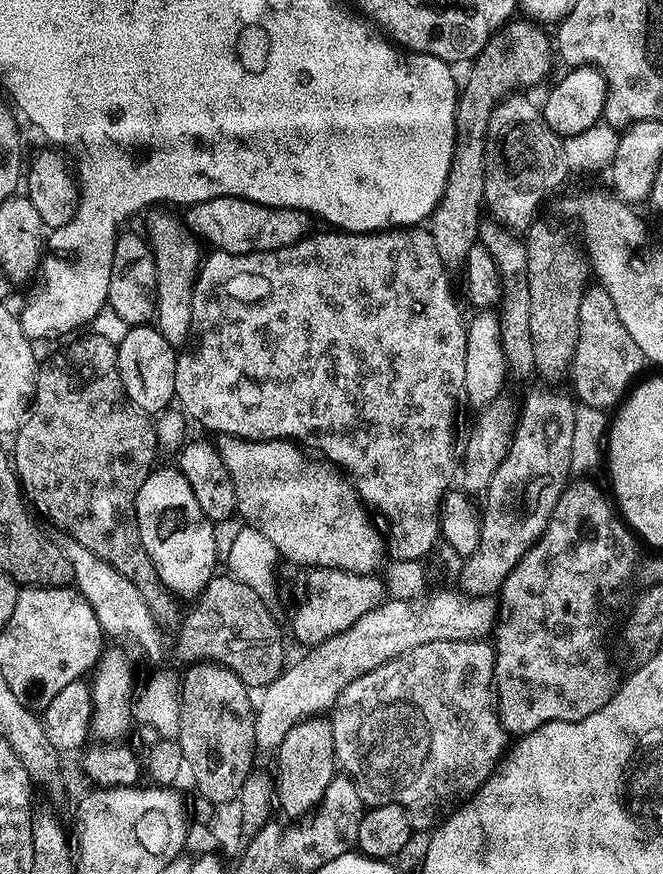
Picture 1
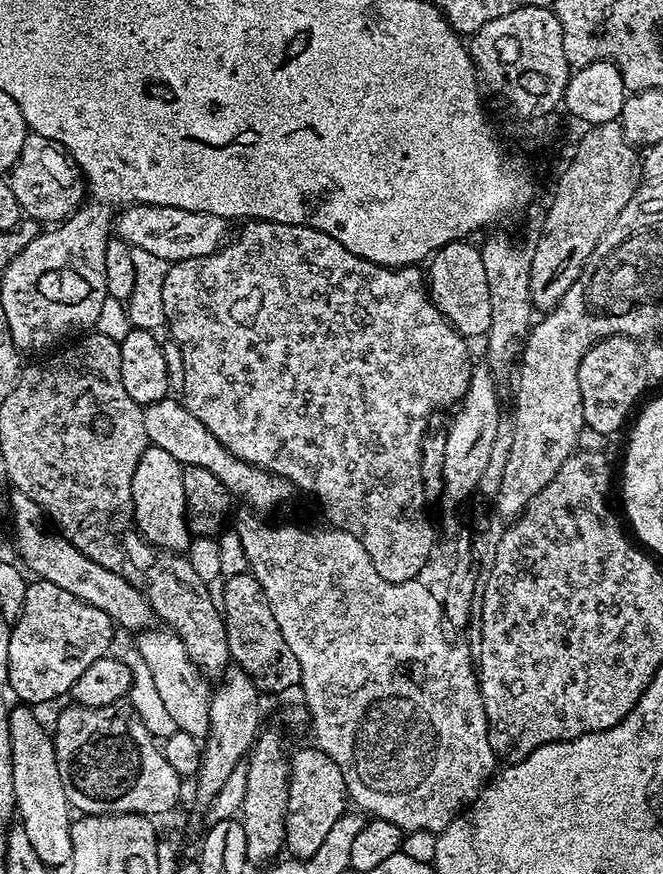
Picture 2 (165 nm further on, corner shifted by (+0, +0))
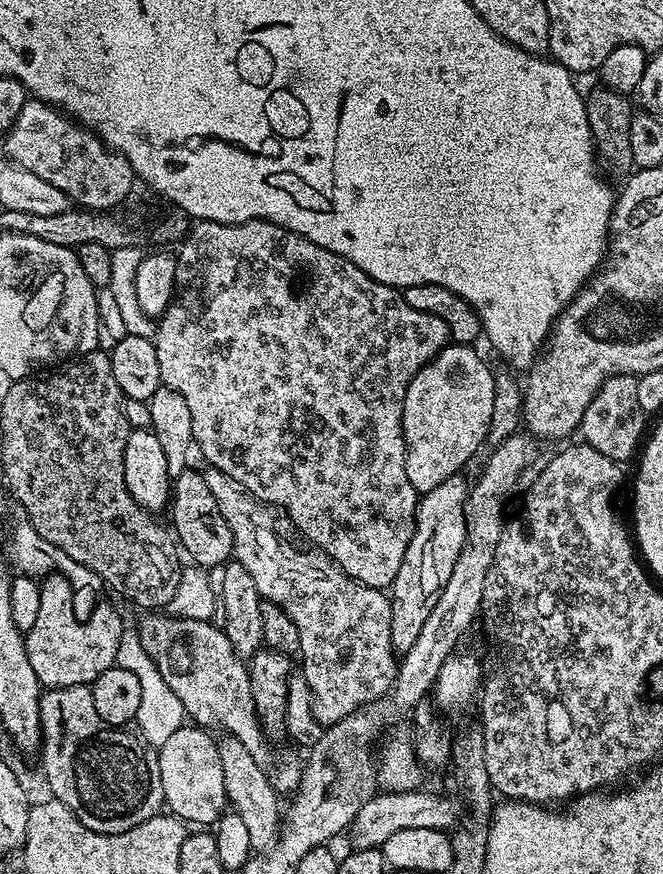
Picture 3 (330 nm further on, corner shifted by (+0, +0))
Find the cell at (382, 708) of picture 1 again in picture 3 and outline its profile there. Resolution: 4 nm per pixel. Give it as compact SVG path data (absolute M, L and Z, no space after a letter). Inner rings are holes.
M208 466L203 469L203 473L206 486L210 486L210 494L214 494L214 502L218 502L218 510L222 510L222 518L226 518L232 531L232 556L235 563L246 566L250 578L254 578L254 586L258 586L260 597L286 610L294 626L298 626L298 660L304 663L302 675L312 692L312 713L321 725L337 724L365 704L385 696L396 681L398 671L398 656L390 638L391 599L381 589L371 588L350 578L325 552L303 552L295 548L286 537L280 536L280 528L276 525L277 513L269 505L261 504L251 496L241 484L222 474L222 470Z

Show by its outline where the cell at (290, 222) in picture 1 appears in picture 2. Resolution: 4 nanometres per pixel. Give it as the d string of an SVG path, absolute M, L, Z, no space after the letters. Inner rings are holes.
M133 204L125 207L124 212L115 217L114 232L119 239L125 240L133 249L141 248L155 257L169 262L186 258L202 258L214 254L224 247L229 239L229 221L218 214L206 214L194 210L182 210L178 206L158 206L157 204Z

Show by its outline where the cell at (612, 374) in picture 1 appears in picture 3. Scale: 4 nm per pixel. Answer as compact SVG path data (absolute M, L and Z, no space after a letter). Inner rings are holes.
M634 376L610 377L598 390L590 406L586 406L586 414L582 414L582 422L578 429L579 435L584 435L581 436L583 443L598 450L598 454L606 454L606 458L617 462L625 462L624 460L630 459L632 455L635 457L646 436L646 414L642 406L638 406L636 382L637 377Z

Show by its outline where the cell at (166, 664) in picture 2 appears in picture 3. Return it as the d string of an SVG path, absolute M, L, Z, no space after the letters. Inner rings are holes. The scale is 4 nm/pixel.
M225 735L219 741L220 757L222 758L222 778L226 778L226 794L228 803L242 818L246 831L250 833L250 846L257 853L267 852L273 848L276 839L280 837L280 822L282 819L281 797L272 789L268 774L250 758L250 752L242 742L230 735Z

